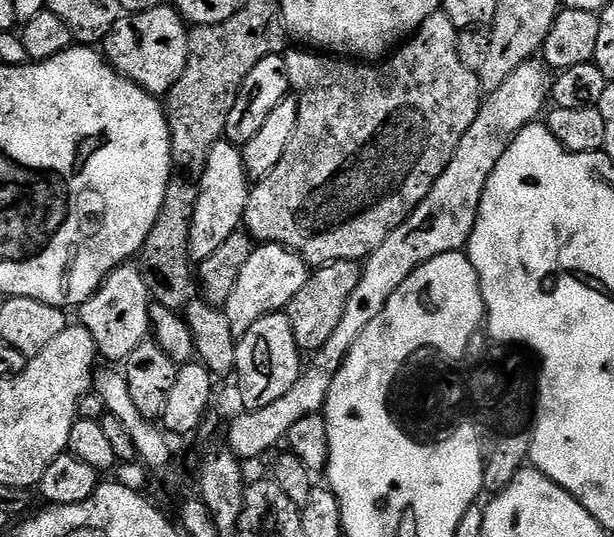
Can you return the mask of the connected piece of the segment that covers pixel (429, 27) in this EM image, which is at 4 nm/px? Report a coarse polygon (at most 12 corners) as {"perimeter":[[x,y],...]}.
{"perimeter":[[456,27],[379,64],[289,49],[298,124],[243,229],[363,260],[482,101]]}

